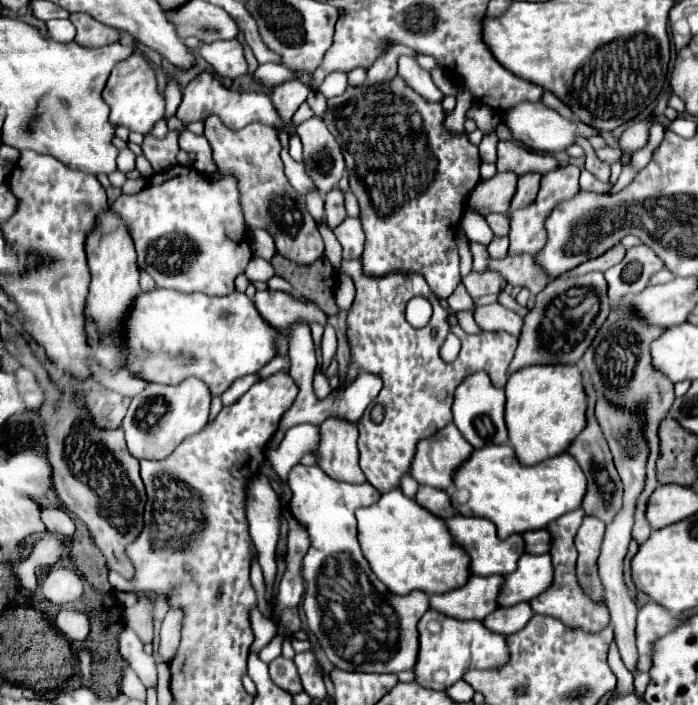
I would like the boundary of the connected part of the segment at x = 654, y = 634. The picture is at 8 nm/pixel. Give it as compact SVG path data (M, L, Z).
M647 601L639 607L637 613L637 651L639 651L639 661L637 661L637 671L648 671L651 667L651 643L659 637L665 635L667 631L673 631L679 619L665 611L663 607L655 605L653 601Z

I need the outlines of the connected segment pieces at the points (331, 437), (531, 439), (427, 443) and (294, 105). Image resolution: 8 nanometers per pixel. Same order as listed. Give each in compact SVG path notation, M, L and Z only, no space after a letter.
M329 417L321 423L321 443L319 449L315 451L319 455L319 467L333 479L347 481L347 483L363 483L365 475L359 467L359 451L357 451L357 425L349 423L347 419L341 417Z
M577 365L523 367L509 377L505 395L505 423L509 429L509 443L515 449L517 461L521 465L537 465L543 459L567 451L569 443L585 427L587 397Z
M449 423L433 437L417 443L411 477L419 485L447 489L453 483L453 471L471 455L471 451L473 447L467 443L461 431Z
M287 81L287 83L281 83L273 89L271 101L273 101L273 105L275 105L275 109L283 121L283 131L287 135L295 135L293 115L299 109L299 105L307 99L309 91L311 89L301 81Z

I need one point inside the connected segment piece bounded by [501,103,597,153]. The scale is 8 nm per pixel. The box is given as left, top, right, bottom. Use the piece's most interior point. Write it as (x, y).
(538, 127)

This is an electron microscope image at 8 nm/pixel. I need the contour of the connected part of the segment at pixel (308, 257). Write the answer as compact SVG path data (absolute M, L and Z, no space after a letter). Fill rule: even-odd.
M213 115L205 121L205 137L213 147L213 159L219 171L229 171L239 179L241 205L249 229L267 229L275 239L277 253L285 255L285 259L293 259L293 263L313 263L313 259L319 259L323 255L323 239L313 217L305 209L305 197L289 185L283 173L277 127L251 123L241 131L231 131Z

